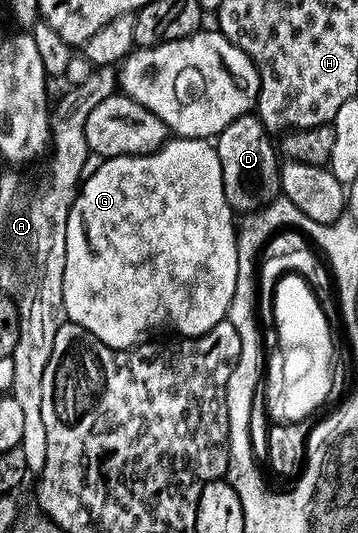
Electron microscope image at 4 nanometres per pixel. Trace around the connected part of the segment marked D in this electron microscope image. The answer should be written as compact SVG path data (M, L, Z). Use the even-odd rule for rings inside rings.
M249 114L235 118L215 137L214 143L218 162L222 162L222 190L226 190L226 202L233 213L256 212L281 195L278 148L259 116Z

